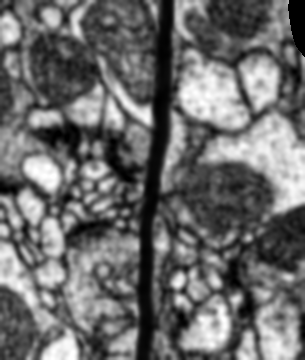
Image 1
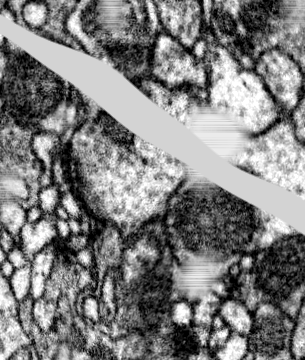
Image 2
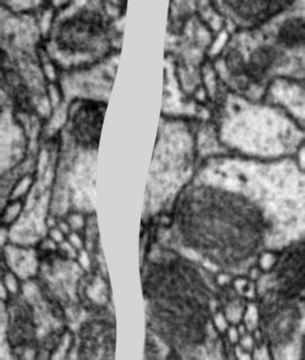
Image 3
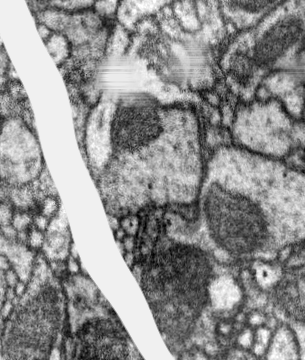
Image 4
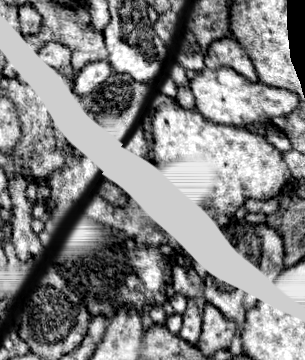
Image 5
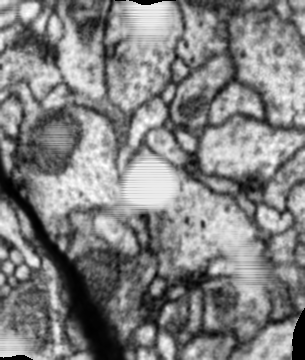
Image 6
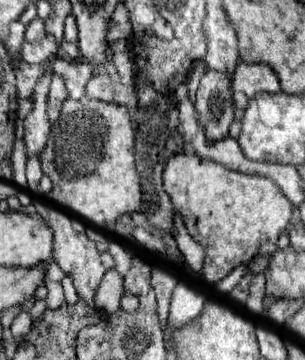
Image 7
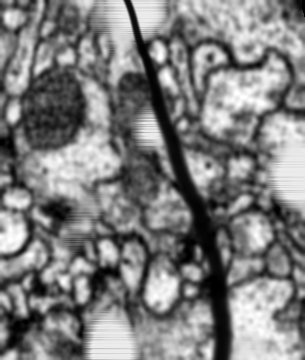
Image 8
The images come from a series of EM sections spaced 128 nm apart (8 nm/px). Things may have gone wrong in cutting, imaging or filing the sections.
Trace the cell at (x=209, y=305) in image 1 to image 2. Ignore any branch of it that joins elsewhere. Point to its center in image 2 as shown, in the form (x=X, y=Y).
(x=218, y=338)

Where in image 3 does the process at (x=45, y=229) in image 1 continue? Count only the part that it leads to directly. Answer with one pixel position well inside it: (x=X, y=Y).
(x=32, y=226)

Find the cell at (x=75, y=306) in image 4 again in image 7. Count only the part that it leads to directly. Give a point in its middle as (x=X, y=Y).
(x=135, y=338)

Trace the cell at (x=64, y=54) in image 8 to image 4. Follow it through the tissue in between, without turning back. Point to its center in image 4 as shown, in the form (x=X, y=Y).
(x=89, y=34)

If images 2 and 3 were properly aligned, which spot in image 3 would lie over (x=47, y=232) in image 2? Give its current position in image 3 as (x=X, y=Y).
(x=24, y=234)

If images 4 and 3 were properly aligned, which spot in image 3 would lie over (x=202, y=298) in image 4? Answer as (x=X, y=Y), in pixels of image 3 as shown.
(x=202, y=302)

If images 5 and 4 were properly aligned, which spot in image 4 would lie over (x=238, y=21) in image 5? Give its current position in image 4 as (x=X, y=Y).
(x=293, y=48)

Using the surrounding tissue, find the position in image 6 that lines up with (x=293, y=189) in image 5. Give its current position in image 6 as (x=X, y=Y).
(x=268, y=253)

